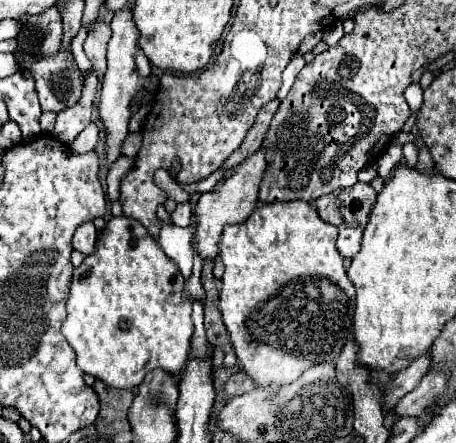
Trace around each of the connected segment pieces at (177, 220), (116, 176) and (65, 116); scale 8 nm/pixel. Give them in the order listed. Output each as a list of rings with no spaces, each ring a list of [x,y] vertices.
[[[178,203],[176,209],[170,213],[172,223],[178,227],[188,227],[190,225],[190,217],[192,217],[192,209],[190,203]]]
[[[122,155],[110,169],[108,169],[108,177],[106,177],[106,191],[110,201],[118,199],[118,191],[120,191],[120,183],[124,179],[124,175],[132,169],[134,165],[134,157],[126,157]]]
[[[90,75],[90,79],[84,85],[84,93],[82,93],[80,101],[74,107],[68,107],[68,109],[64,109],[64,111],[58,113],[56,127],[52,131],[52,135],[58,141],[72,143],[80,135],[80,131],[90,123],[90,111],[92,111],[92,99],[94,99],[96,87],[98,87],[96,77]]]

